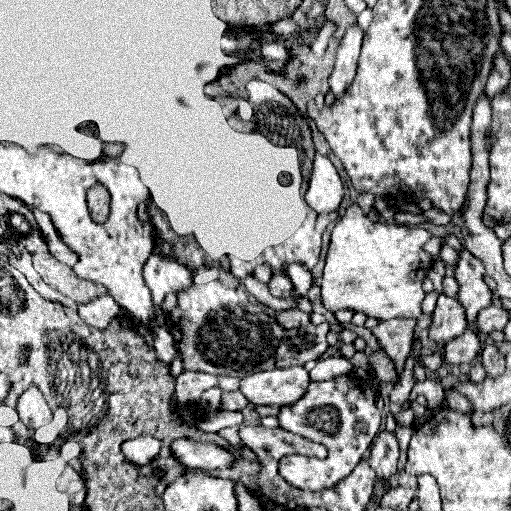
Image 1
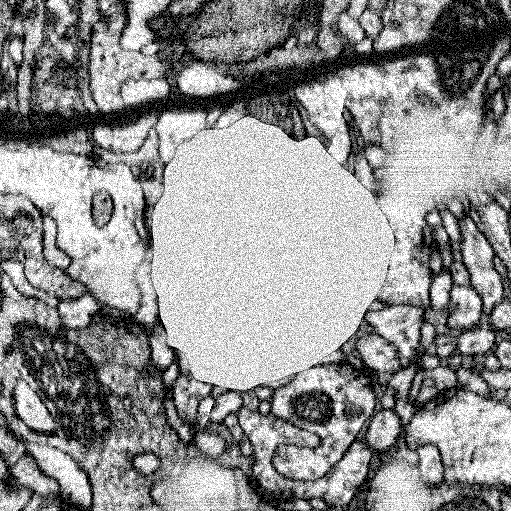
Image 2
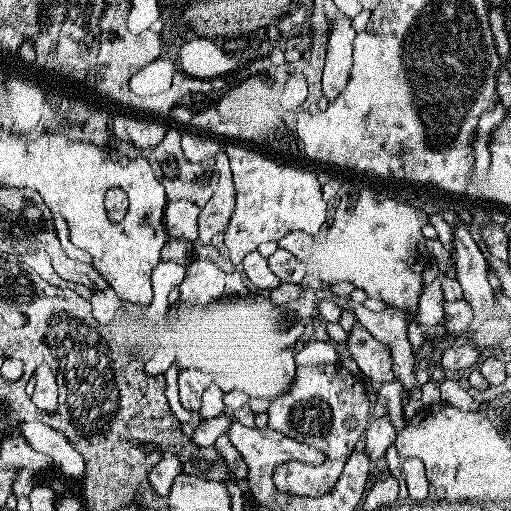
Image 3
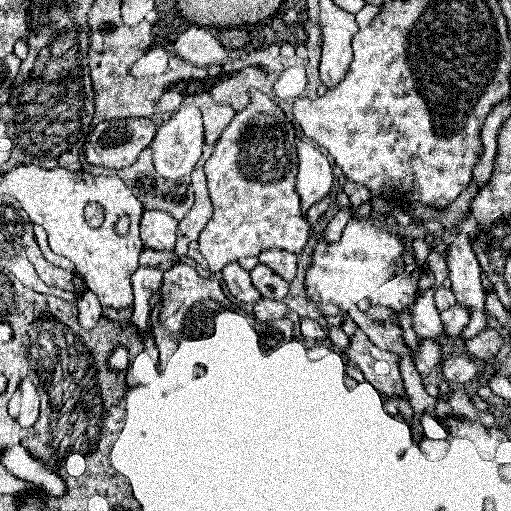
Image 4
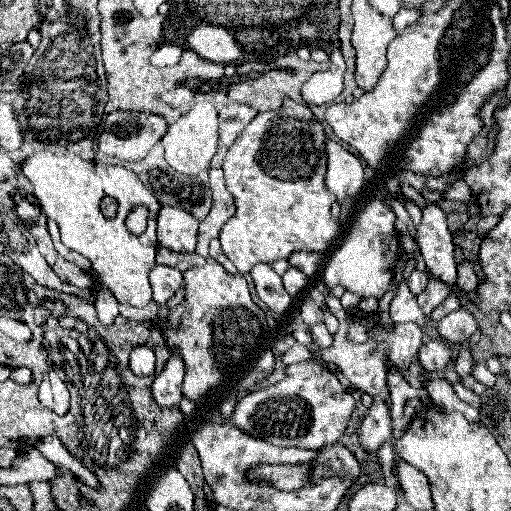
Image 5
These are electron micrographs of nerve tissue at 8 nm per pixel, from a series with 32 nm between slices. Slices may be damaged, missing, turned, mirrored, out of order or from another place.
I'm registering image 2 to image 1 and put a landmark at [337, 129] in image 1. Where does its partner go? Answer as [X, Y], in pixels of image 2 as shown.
[330, 113]

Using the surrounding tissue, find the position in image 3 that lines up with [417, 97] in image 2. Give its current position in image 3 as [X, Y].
[401, 157]

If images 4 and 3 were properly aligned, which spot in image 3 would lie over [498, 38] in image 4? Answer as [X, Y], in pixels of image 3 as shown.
[486, 49]

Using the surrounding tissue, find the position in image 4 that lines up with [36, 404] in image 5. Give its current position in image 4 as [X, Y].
[4, 413]

